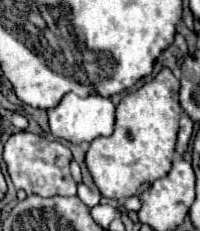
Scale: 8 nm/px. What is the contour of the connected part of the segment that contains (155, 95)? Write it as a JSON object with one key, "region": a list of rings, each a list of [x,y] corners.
{"region":[[[162,69],[152,81],[138,91],[128,93],[116,107],[116,129],[108,137],[98,137],[90,143],[86,153],[88,171],[98,191],[108,199],[126,199],[138,195],[144,183],[152,183],[170,171],[178,119],[182,107],[178,103],[180,81],[170,69]]]}

